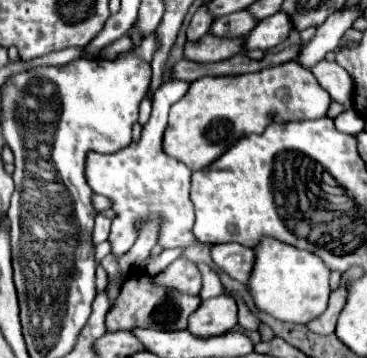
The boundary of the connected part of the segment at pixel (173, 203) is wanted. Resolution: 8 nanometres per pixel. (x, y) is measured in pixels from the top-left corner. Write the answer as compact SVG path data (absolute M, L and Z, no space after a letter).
M172 80L162 84L152 100L152 116L148 124L142 128L142 138L138 144L130 144L128 148L122 148L116 154L96 154L92 152L88 156L88 168L86 168L86 180L90 188L96 194L102 194L112 200L112 208L116 210L116 218L112 220L112 254L122 256L126 250L132 248L136 240L134 224L138 218L148 214L160 214L162 216L162 230L158 244L162 248L188 248L194 246L196 240L192 236L194 226L194 206L190 200L190 170L184 162L172 160L162 148L162 136L168 122L168 110L174 102L178 102L190 88L190 82L184 80Z

